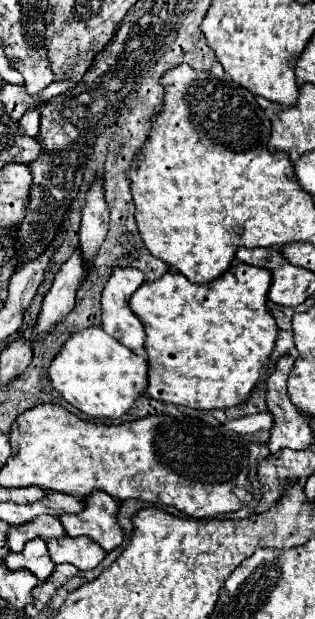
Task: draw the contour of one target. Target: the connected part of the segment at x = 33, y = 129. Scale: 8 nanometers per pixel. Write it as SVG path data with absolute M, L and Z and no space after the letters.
M28 110L18 124L20 124L22 136L36 136L38 134L38 124L40 124L38 110Z

